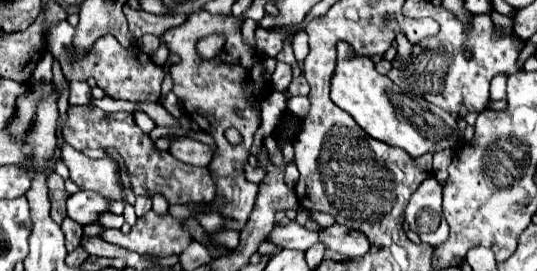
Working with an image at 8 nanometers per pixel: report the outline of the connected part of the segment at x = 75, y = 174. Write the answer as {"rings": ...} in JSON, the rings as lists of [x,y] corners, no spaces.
{"rings":[[[60,145],[60,159],[70,169],[70,179],[80,189],[96,191],[108,199],[120,199],[116,163],[112,159],[90,159],[72,145]]]}

